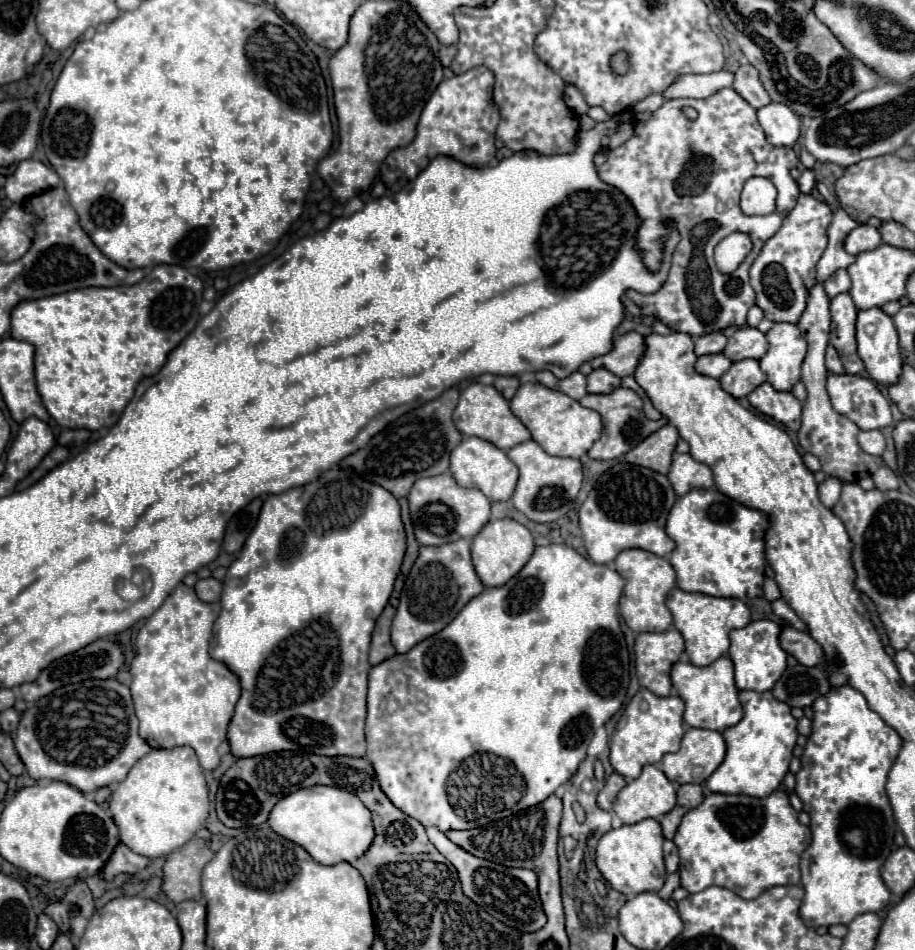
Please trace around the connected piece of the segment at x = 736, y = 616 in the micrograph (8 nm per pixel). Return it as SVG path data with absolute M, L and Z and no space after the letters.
M672 589L666 607L674 617L674 627L682 633L686 641L686 653L692 665L710 665L718 657L728 653L730 647L730 631L744 627L750 623L750 609L740 599L724 599L724 597L710 597L702 593L688 593L682 589Z

